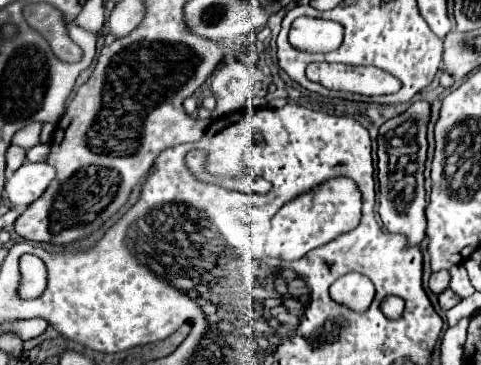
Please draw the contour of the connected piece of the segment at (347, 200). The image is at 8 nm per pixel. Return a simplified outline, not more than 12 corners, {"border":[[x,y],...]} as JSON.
{"border":[[333,179],[287,203],[269,257],[295,261],[361,221],[361,193]]}

